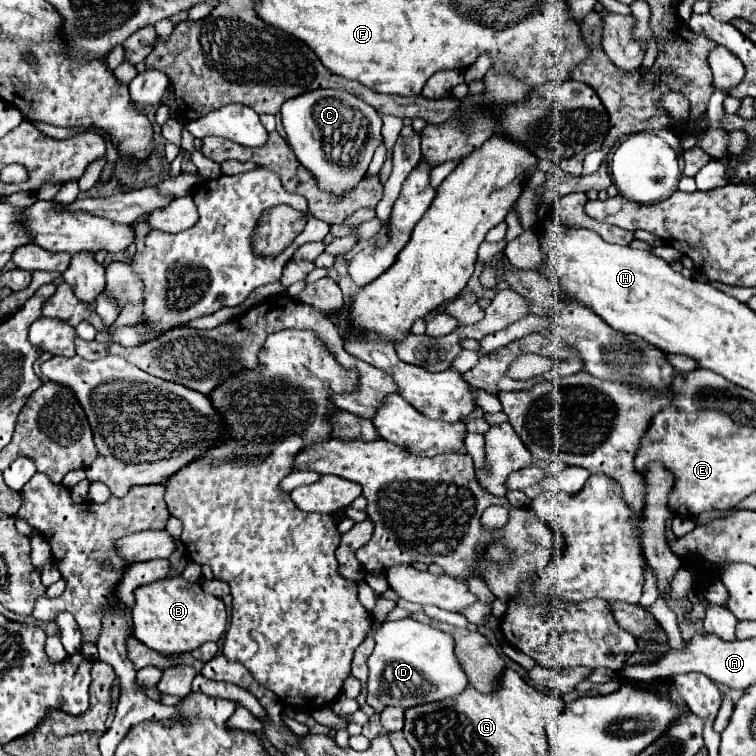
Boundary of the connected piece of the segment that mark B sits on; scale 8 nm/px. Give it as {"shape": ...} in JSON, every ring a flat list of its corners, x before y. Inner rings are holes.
{"shape":[[183,577,143,585,139,591,135,591,135,599,133,635,161,655,191,653,207,641,217,643,227,629,225,603,213,595,207,595,199,583,189,583]]}

